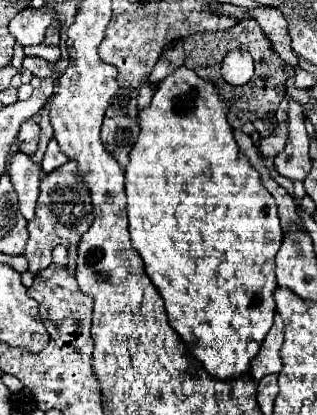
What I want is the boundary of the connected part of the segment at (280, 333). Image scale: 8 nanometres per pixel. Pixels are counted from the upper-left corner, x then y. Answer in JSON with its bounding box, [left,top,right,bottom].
[250,313,284,379]

